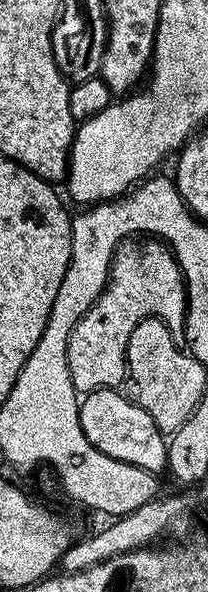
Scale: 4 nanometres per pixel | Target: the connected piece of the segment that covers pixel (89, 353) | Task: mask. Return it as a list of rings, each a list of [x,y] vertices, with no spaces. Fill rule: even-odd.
[[[124,240],[111,257],[111,273],[107,276],[106,288],[89,312],[77,320],[67,338],[67,367],[75,391],[84,396],[93,390],[122,387],[128,377],[127,345],[130,333],[142,318],[149,317],[161,318],[175,336],[184,333],[187,324],[187,287],[183,284],[183,273],[179,271],[175,255],[164,243],[158,240]]]

